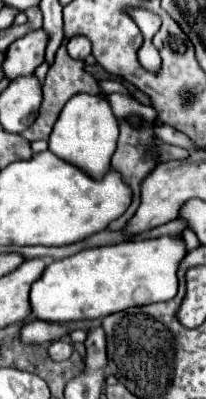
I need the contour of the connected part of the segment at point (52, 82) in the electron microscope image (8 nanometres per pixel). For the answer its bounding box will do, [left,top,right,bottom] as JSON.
[22,41,100,141]

